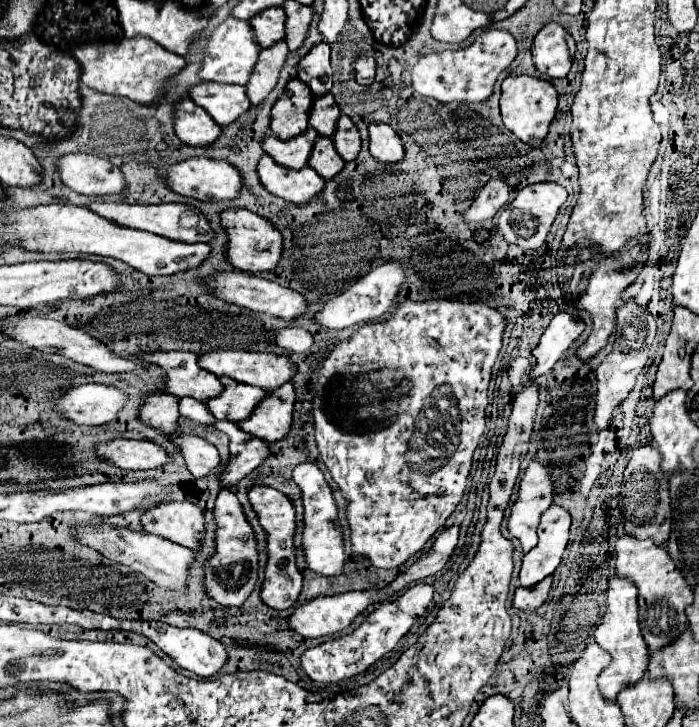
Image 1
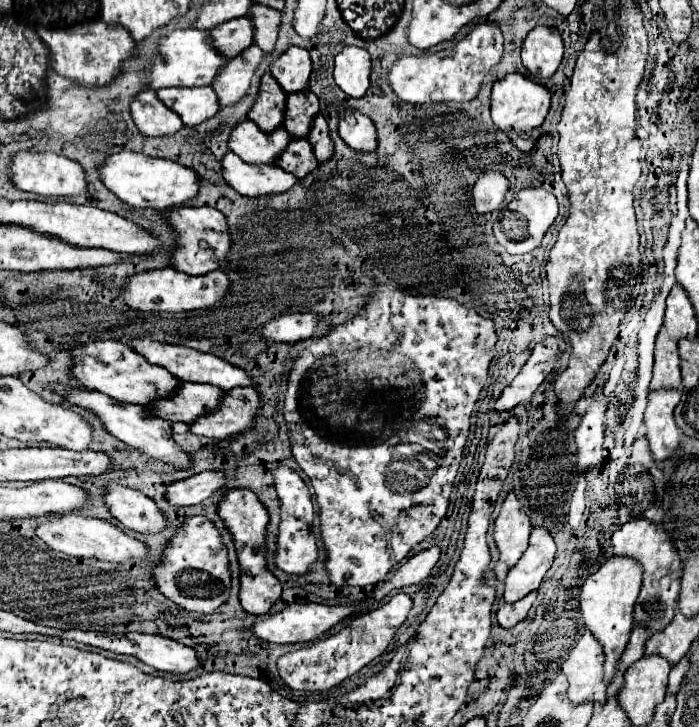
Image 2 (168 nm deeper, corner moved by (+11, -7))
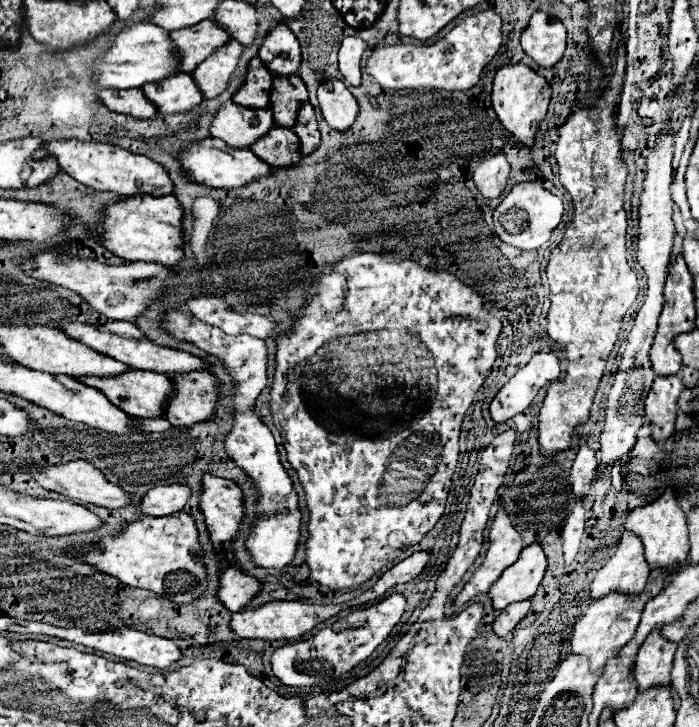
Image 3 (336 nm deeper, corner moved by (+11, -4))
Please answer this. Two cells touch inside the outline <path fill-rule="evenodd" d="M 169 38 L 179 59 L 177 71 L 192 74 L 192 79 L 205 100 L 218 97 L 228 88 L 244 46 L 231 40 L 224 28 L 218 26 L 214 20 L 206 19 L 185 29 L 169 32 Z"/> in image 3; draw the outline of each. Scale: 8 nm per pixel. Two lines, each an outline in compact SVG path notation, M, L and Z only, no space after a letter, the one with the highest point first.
M211 19L202 20L185 29L171 31L169 38L179 59L177 71L188 74L212 55L217 47L231 41L227 31Z
M237 41L226 42L192 71L192 79L205 100L218 97L228 88L243 49L244 46Z

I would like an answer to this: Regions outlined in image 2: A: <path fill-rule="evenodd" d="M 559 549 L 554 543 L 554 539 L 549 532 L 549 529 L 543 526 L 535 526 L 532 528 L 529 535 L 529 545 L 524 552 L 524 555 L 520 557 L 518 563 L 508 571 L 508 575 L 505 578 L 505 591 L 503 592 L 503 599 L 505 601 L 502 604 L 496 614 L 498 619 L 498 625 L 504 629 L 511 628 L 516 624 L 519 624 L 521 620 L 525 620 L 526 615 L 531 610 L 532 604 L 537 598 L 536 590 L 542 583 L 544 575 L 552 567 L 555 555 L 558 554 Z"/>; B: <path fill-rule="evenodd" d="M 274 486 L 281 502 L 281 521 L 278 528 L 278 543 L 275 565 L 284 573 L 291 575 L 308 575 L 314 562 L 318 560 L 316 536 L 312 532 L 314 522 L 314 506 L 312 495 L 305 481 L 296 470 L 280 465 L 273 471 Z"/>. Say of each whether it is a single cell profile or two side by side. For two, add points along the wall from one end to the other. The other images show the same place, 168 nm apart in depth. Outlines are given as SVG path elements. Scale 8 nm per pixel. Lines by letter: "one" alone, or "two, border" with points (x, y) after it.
A: two, border (535, 591), (532, 590), (526, 593), (516, 601), (505, 603)
B: one

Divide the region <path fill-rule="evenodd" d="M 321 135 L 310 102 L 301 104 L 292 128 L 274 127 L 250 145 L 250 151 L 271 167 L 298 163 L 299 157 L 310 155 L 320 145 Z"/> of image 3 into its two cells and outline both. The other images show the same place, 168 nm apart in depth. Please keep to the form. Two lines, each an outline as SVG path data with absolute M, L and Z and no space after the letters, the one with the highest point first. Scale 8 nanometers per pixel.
M310 102L301 104L297 112L296 123L293 123L292 131L300 140L301 156L310 155L320 145L321 135L315 116L315 109Z
M274 127L260 136L255 143L250 145L250 151L271 167L283 167L298 163L300 140L291 128Z

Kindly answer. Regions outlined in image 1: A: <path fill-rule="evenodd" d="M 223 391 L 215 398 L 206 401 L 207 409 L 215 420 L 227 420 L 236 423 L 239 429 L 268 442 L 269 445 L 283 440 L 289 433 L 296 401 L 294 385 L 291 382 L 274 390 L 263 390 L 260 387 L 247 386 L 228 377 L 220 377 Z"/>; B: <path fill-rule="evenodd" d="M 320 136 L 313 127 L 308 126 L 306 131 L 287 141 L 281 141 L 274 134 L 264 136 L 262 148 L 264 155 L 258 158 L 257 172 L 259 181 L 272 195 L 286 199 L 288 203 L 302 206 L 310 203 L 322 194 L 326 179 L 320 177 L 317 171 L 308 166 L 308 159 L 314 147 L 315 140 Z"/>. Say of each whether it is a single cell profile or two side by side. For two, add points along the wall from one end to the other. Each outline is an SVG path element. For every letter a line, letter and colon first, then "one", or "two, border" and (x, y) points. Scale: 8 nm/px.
A: two, border (266, 390), (250, 412), (250, 415), (237, 423)
B: two, border (264, 154), (278, 164), (289, 168), (297, 169), (307, 166)

